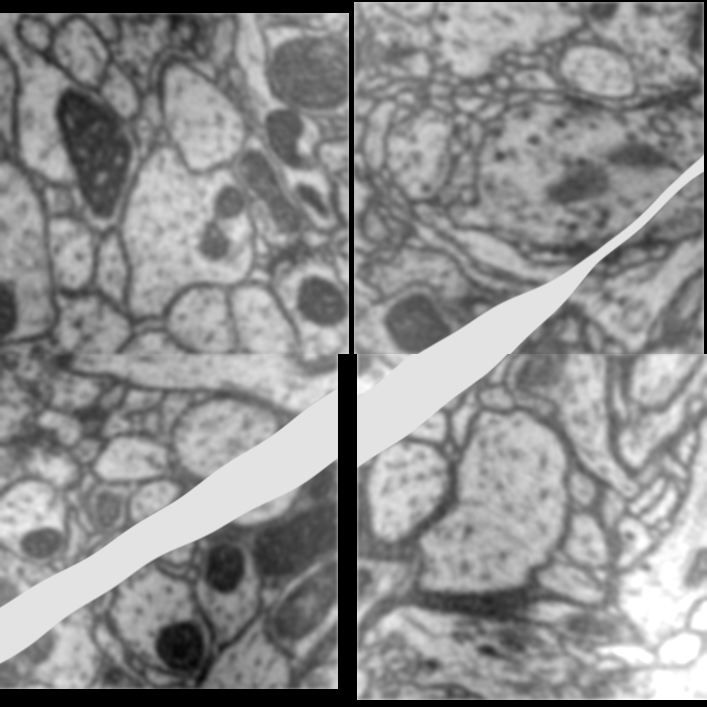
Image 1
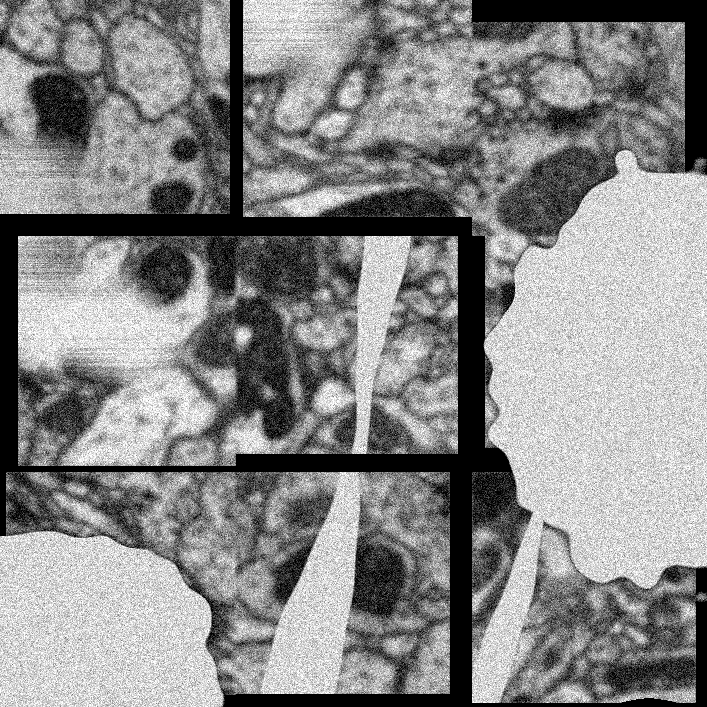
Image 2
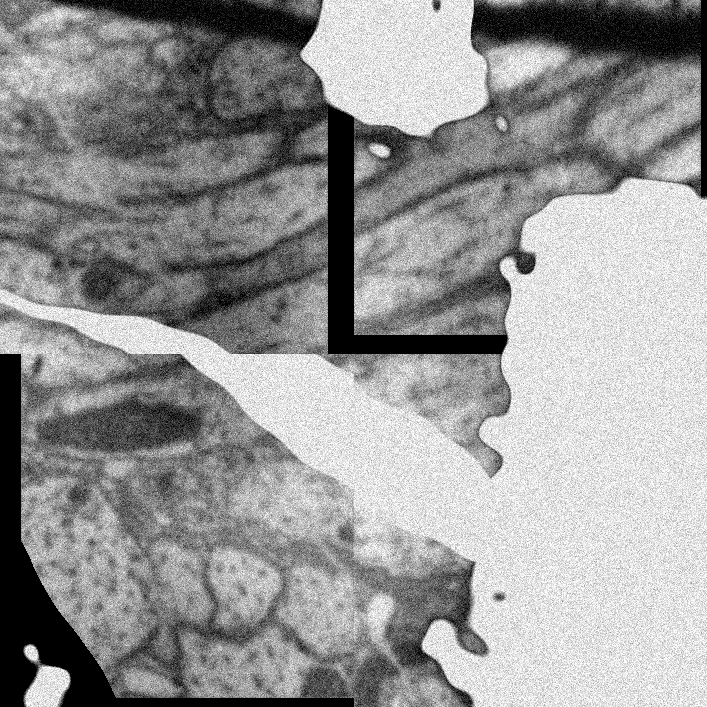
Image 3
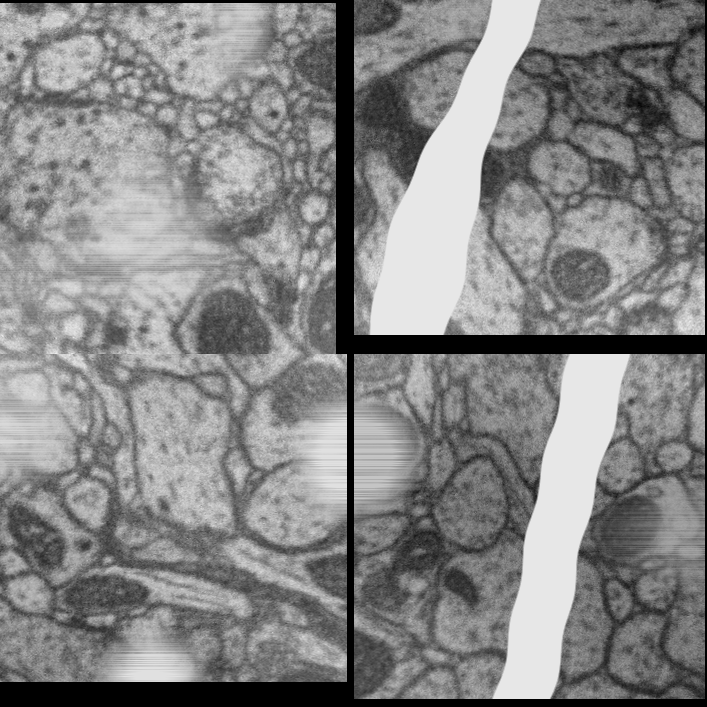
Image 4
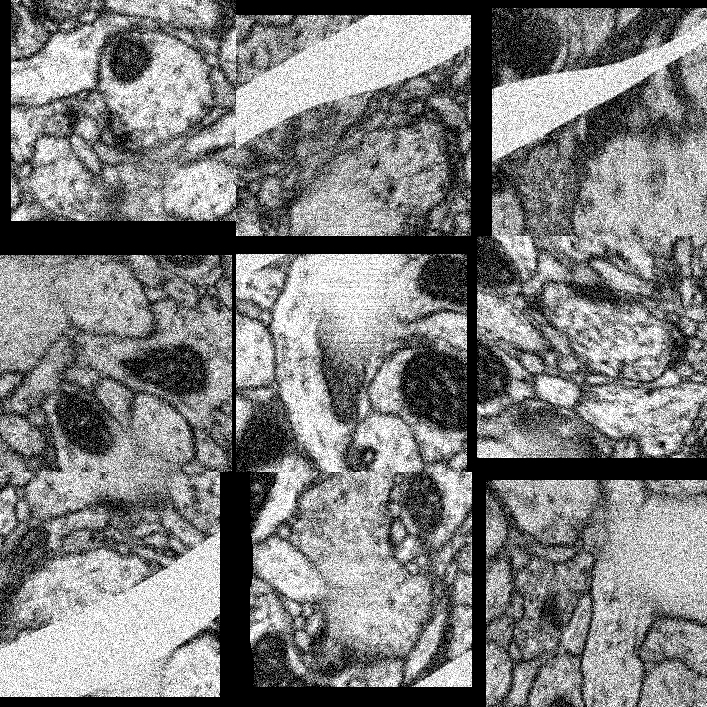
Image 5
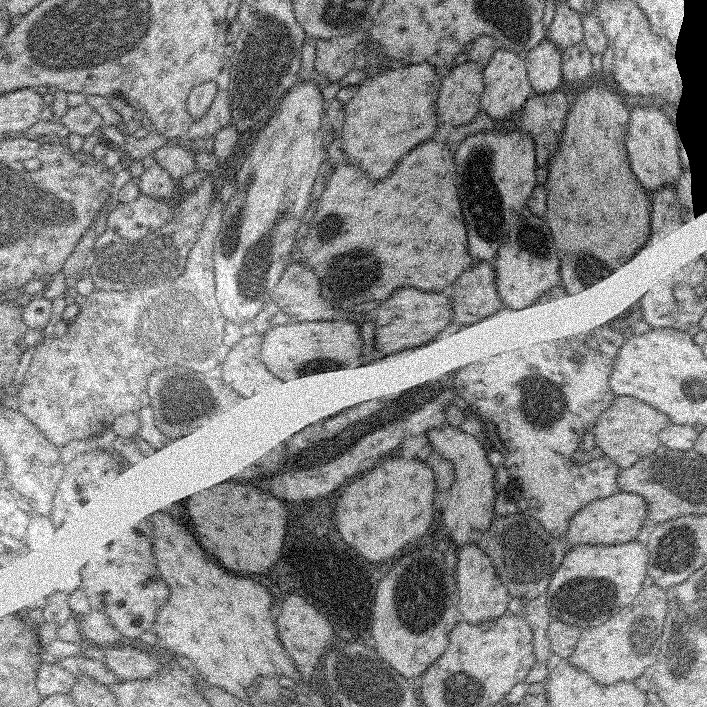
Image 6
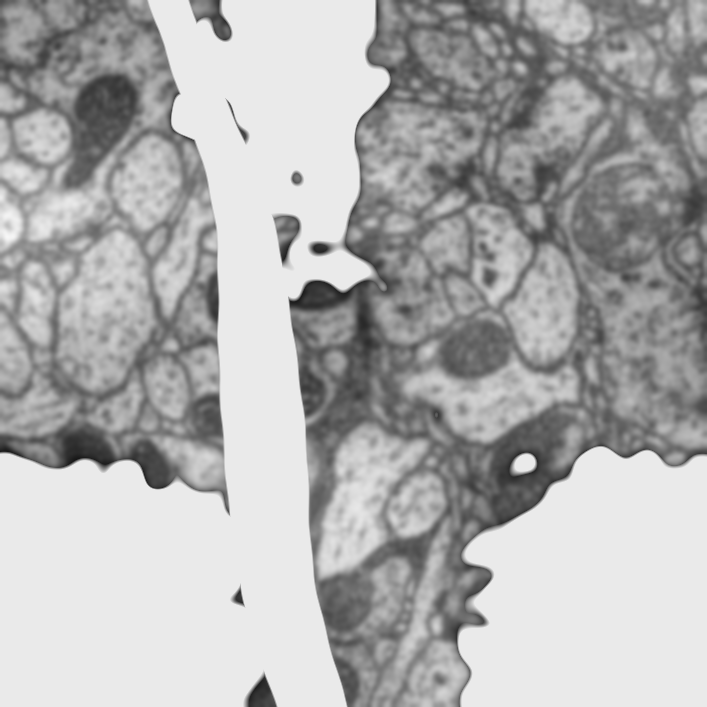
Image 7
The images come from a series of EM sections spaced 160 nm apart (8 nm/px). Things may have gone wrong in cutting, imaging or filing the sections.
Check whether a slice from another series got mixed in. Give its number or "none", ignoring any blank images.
3

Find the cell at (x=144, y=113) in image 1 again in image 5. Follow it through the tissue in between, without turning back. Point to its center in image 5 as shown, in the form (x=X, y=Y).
(x=44, y=377)

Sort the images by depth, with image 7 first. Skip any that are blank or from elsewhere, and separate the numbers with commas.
7, 5, 4, 1, 2, 6

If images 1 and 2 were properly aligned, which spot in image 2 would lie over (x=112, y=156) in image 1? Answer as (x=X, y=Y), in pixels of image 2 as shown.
(x=62, y=110)

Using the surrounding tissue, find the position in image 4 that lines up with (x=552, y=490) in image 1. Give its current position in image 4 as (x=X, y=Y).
(x=147, y=472)

